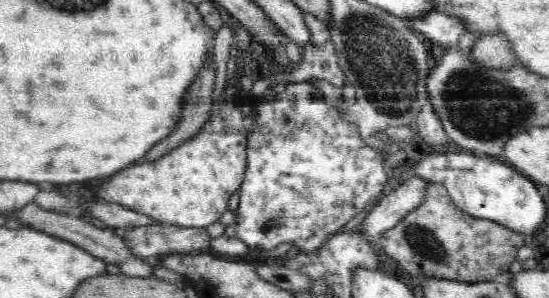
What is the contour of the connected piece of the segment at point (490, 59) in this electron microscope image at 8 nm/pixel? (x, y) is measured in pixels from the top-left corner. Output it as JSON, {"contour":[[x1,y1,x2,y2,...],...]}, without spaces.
{"contour":[[485,35,474,41,468,55,472,60,478,61,482,66,509,70,518,65,518,58,512,52,510,40,502,35]]}

